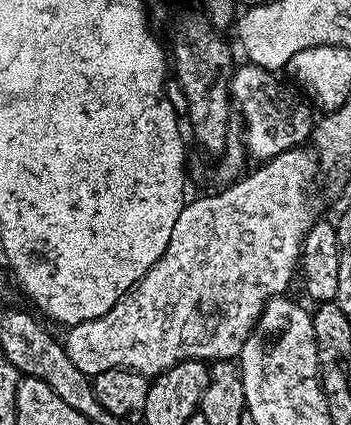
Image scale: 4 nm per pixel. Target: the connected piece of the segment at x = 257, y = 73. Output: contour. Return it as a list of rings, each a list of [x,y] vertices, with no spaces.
[[[244,62],[243,67],[236,66],[231,76],[231,86],[229,88],[234,106],[243,114],[243,123],[247,126],[247,139],[245,138],[245,151],[251,155],[255,161],[266,161],[277,157],[283,151],[288,151],[294,147],[306,144],[313,135],[313,118],[311,111],[313,107],[310,102],[298,90],[286,87],[279,80],[280,76],[273,71],[267,71],[263,67],[258,67],[256,63]]]

